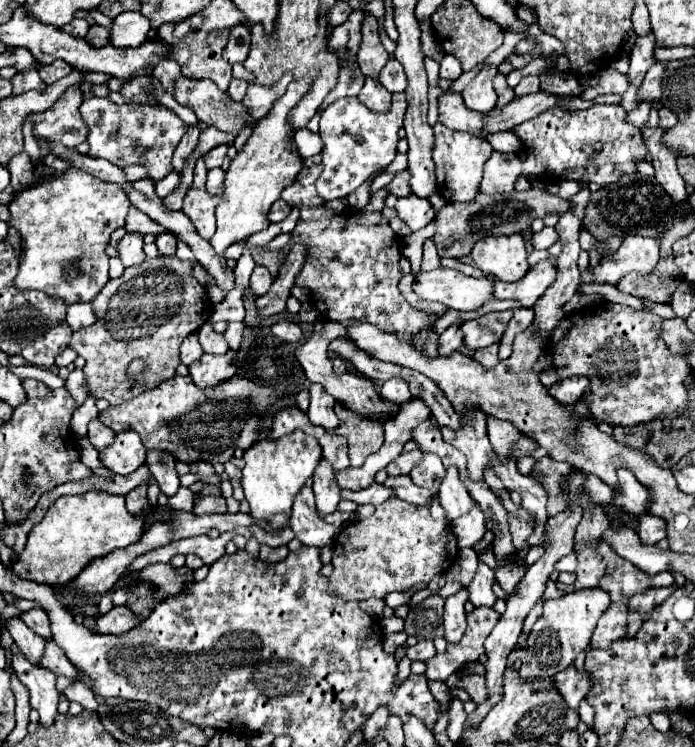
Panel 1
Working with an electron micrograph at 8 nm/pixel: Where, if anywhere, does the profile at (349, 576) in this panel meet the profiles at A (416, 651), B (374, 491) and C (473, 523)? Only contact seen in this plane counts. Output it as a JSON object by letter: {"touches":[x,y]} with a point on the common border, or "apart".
{"A":"apart","B":{"touches":[385,500]},"C":{"touches":[454,535]}}

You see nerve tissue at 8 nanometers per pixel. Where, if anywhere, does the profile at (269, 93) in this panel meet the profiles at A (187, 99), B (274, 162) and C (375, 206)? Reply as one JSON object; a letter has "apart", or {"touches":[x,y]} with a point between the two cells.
{"A":{"touches":[249,112]},"B":{"touches":[273,104]},"C":"apart"}

